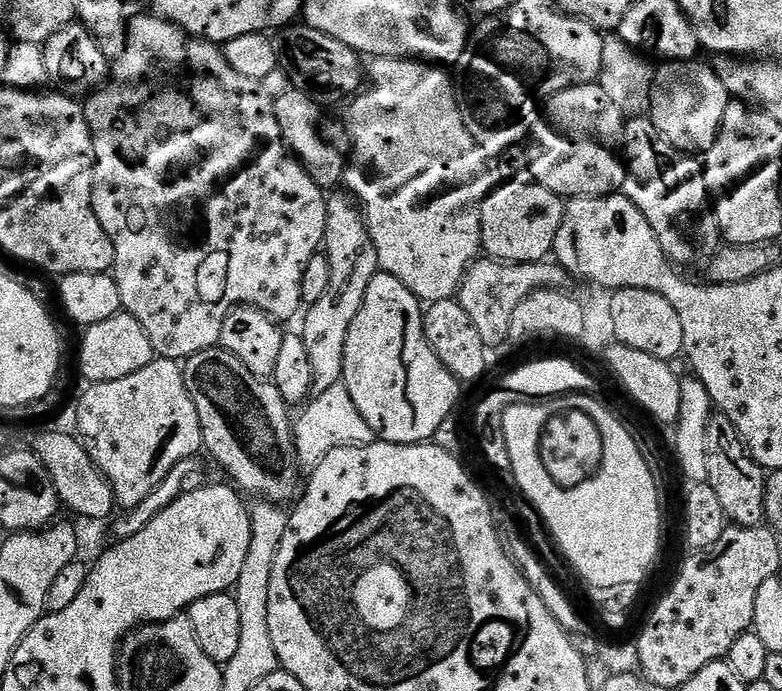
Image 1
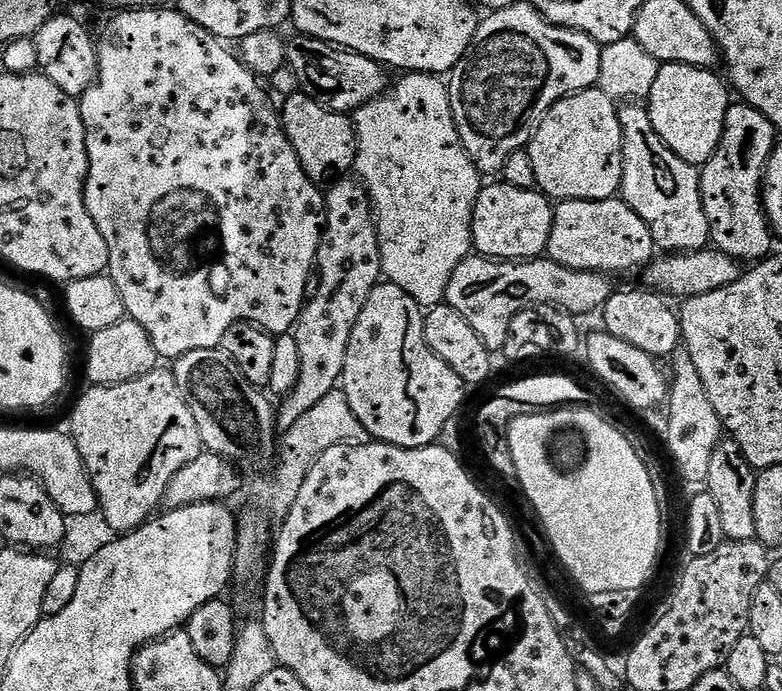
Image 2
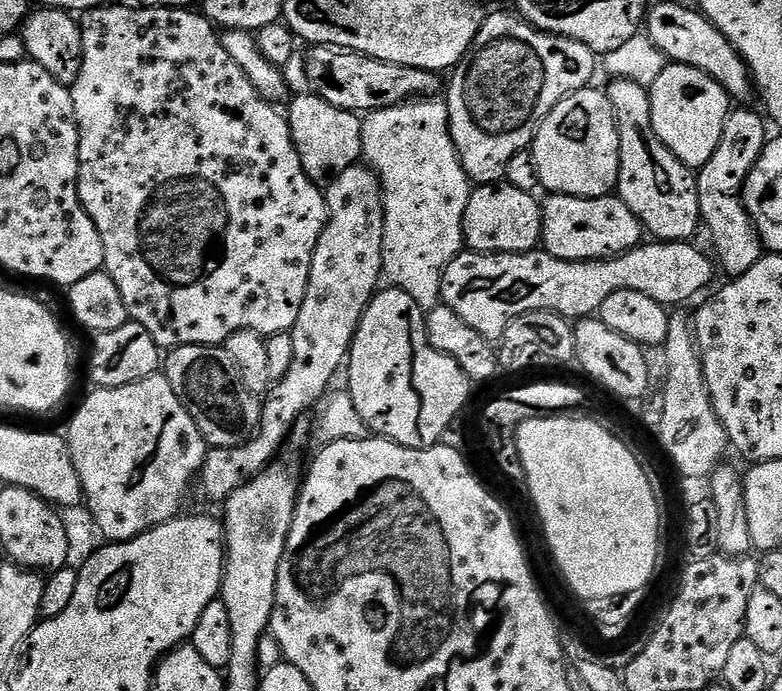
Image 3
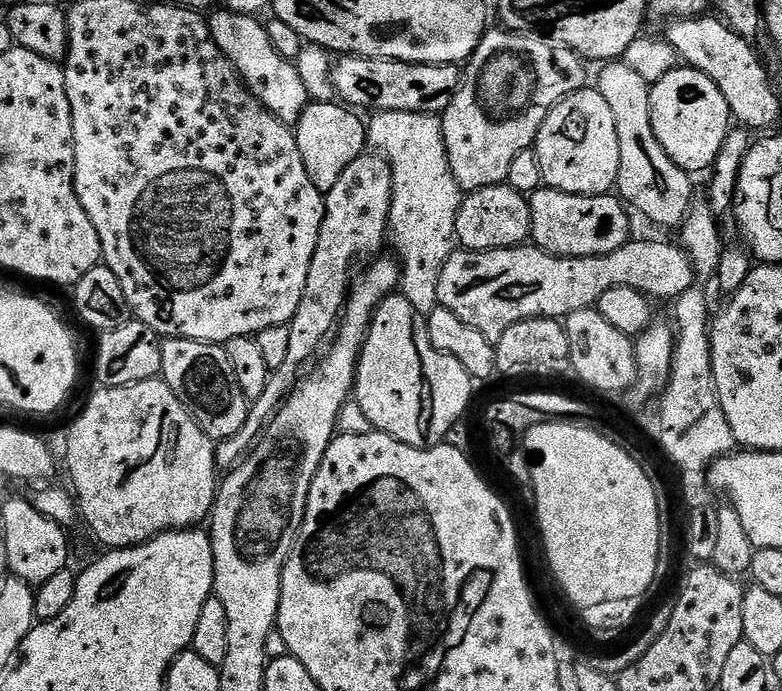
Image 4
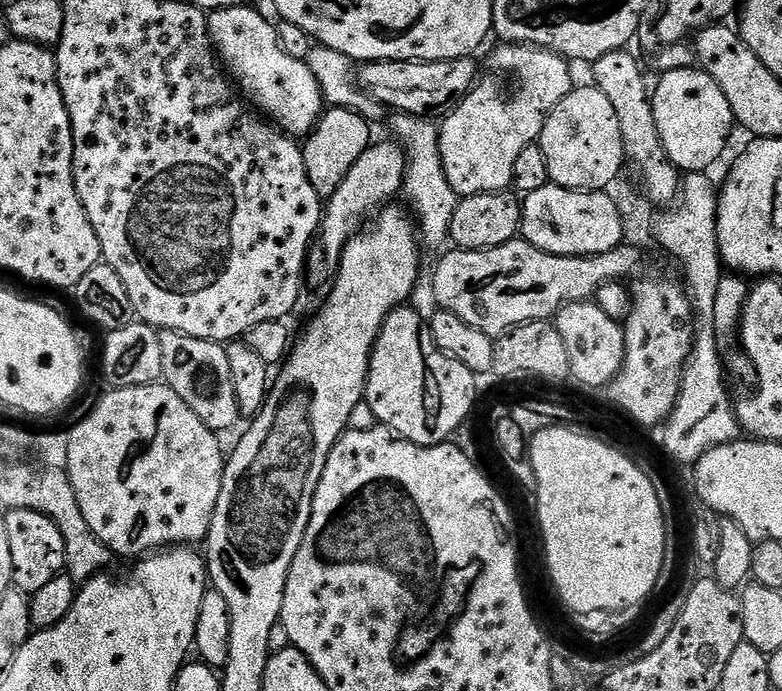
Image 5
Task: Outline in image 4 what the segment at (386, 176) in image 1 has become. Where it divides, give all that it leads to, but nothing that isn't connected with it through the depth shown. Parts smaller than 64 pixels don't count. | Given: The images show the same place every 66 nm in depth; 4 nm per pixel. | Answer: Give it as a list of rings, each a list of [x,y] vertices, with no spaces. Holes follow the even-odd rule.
[[[378,112],[371,119],[372,121],[369,119],[366,124],[368,144],[376,147],[373,149],[388,161],[394,178],[388,226],[390,244],[400,251],[398,260],[402,265],[402,275],[399,291],[410,302],[410,306],[414,306],[414,310],[418,310],[426,318],[438,307],[438,278],[442,278],[442,266],[446,266],[457,247],[456,223],[462,189],[450,168],[444,141],[444,126],[440,116],[417,112]]]

